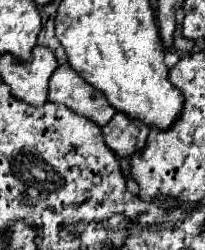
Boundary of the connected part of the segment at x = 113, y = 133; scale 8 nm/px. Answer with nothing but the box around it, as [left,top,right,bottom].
[102,113,148,157]

